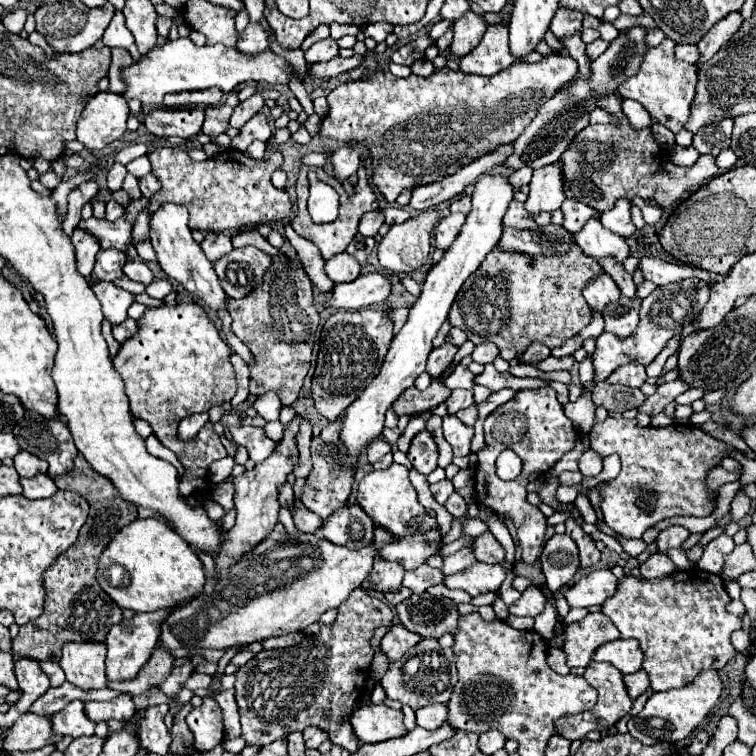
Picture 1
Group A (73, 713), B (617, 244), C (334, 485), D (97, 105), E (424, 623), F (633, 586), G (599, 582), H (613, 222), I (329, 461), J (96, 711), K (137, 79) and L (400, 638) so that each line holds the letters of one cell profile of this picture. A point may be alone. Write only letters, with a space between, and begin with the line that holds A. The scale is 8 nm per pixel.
A
B
C I
D
E
F
G
H
J
K
L

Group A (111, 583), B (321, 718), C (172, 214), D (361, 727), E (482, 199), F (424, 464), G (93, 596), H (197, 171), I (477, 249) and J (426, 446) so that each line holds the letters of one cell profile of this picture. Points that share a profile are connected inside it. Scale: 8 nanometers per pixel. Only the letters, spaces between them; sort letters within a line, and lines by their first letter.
A
B
C
D
E I
F J
G
H

